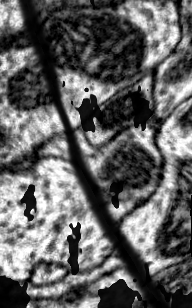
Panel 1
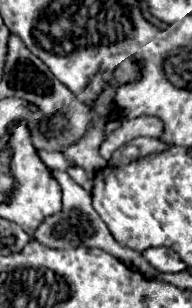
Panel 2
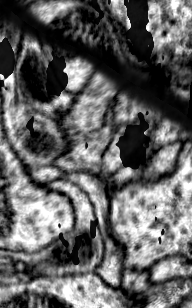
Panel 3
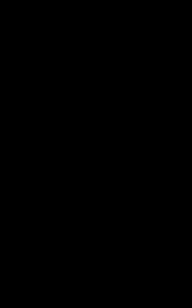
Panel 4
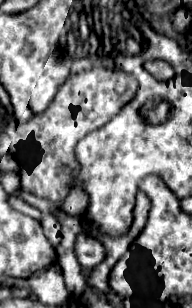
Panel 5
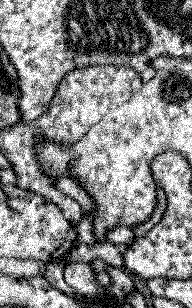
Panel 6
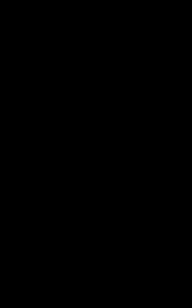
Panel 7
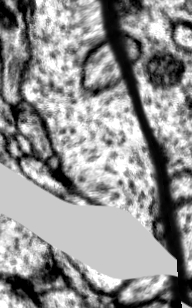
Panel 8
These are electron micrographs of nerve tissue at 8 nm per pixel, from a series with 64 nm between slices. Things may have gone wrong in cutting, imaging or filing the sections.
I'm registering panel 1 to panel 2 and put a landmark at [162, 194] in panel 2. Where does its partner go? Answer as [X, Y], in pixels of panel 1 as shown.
[58, 212]

